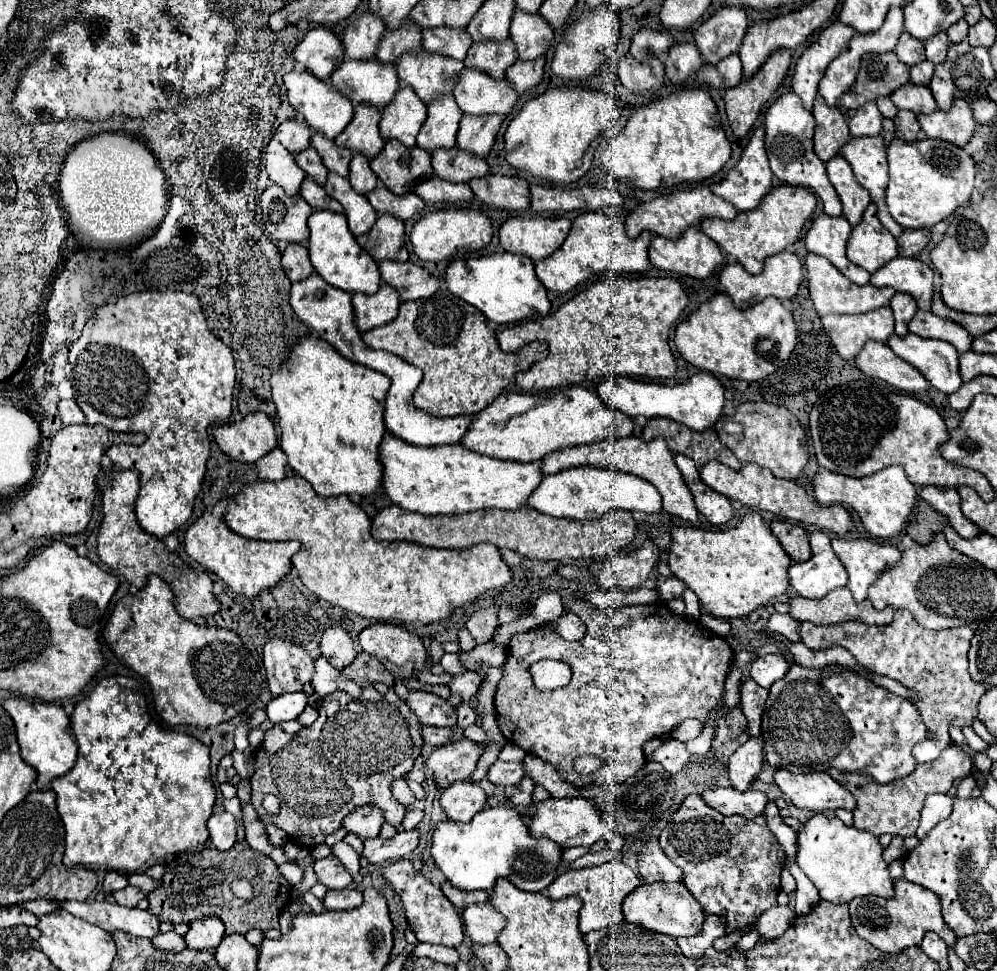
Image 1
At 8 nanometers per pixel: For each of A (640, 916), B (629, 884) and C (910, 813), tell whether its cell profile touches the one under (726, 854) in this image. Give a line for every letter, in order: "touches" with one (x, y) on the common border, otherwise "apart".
A: touches (694, 897)
B: apart
C: apart

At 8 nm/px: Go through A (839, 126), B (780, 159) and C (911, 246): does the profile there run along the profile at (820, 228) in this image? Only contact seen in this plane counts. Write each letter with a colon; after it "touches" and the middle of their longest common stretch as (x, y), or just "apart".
A: apart
B: touches (832, 216)
C: apart

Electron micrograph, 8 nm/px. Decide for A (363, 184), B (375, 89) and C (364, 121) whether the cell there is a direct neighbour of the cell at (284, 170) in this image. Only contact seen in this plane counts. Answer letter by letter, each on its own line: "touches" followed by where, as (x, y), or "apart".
A: apart
B: apart
C: apart

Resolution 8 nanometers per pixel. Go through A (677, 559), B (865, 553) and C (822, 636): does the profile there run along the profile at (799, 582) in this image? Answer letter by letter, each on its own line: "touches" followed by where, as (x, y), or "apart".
A: touches (788, 574)
B: touches (840, 561)
C: apart

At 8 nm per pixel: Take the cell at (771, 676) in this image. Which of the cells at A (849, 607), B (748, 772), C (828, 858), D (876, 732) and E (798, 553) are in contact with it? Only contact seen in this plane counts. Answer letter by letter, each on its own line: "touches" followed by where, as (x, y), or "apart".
A: apart
B: apart
C: apart
D: touches (782, 678)
E: apart

